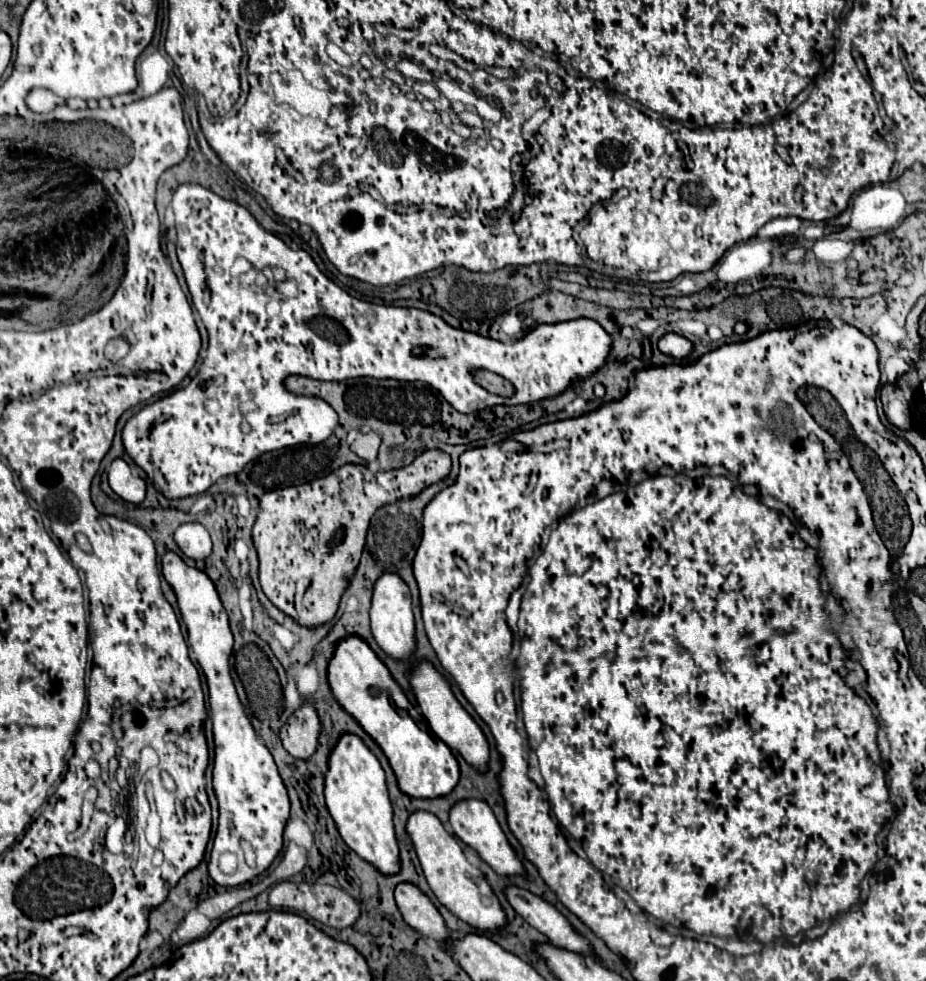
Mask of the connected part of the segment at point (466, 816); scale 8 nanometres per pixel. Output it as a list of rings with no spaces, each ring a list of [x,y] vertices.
[[[466,799],[466,801],[456,803],[452,807],[452,811],[450,811],[450,825],[452,825],[454,835],[460,837],[466,845],[470,845],[482,857],[482,861],[486,861],[498,875],[502,875],[502,877],[526,875],[526,869],[524,869],[522,861],[518,859],[516,851],[508,843],[508,839],[506,839],[504,831],[500,829],[500,825],[498,825],[492,809],[484,801]]]

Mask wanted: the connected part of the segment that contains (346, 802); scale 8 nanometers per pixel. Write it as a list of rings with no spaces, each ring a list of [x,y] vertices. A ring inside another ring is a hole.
[[[342,735],[328,759],[326,771],[326,805],[338,825],[344,843],[364,861],[374,865],[382,875],[400,873],[400,849],[394,835],[392,805],[388,799],[384,769],[374,753],[356,737]]]

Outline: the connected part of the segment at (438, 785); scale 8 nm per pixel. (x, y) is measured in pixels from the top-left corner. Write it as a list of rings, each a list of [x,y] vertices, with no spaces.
[[[354,635],[342,639],[328,665],[328,681],[344,711],[358,721],[388,757],[402,793],[408,797],[434,799],[448,795],[456,787],[460,769],[450,747],[434,739],[428,721],[410,705],[400,685],[392,679],[390,671],[368,643]]]

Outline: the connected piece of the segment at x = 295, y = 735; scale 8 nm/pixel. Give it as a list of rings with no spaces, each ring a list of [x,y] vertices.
[[[306,701],[282,727],[280,739],[284,743],[284,749],[298,759],[308,759],[318,745],[320,735],[320,717],[314,709],[314,703]]]

